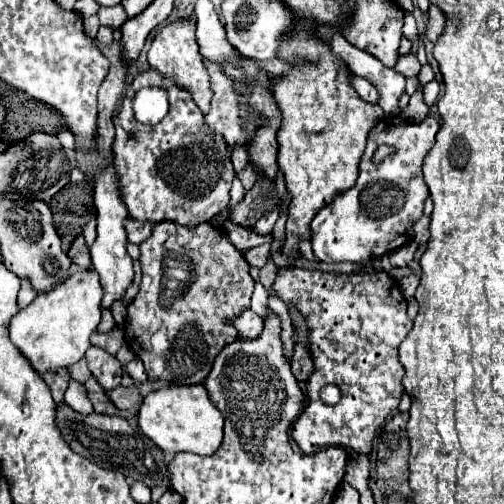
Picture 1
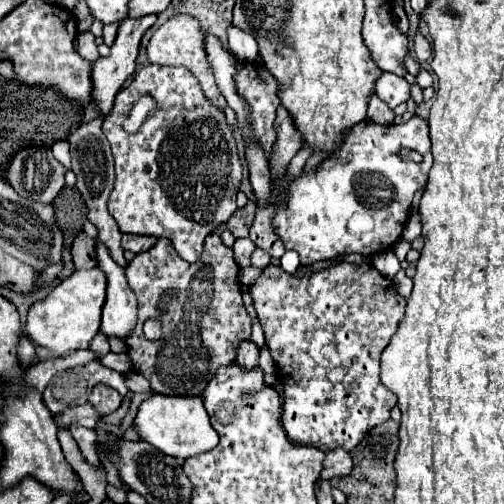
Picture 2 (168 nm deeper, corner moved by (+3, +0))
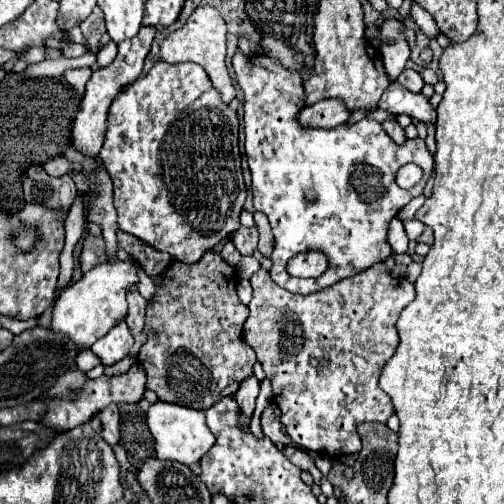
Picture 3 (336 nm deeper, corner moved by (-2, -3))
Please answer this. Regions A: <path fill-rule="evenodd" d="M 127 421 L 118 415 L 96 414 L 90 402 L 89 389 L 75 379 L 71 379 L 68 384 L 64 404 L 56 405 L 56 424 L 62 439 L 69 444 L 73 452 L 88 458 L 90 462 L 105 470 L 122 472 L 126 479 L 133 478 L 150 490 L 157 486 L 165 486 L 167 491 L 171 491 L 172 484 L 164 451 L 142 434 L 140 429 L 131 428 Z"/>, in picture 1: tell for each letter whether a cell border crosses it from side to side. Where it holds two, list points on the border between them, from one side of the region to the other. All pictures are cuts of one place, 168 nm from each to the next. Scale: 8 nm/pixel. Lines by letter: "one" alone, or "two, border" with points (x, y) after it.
A: two, border (64, 404), (66, 403), (82, 414), (89, 414), (93, 411)

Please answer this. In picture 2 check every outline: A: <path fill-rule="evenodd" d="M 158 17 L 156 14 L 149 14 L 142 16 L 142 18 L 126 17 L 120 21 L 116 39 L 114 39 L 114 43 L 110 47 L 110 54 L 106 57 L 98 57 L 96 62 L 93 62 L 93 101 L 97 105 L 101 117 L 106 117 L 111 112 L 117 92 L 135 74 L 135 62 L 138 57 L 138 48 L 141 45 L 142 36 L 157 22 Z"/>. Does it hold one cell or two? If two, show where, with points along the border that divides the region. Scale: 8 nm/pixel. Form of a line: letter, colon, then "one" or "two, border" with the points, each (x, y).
A: one

